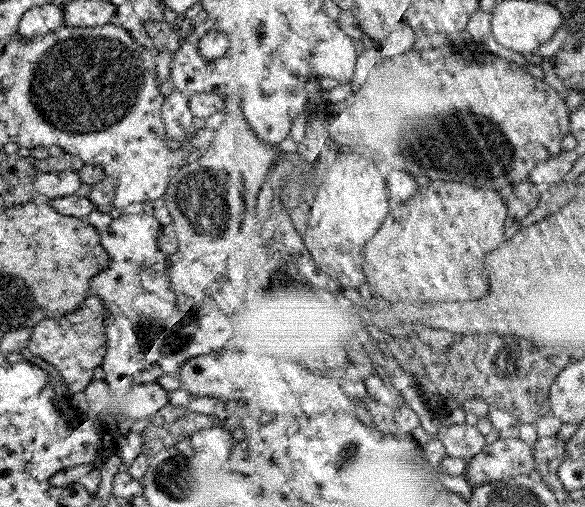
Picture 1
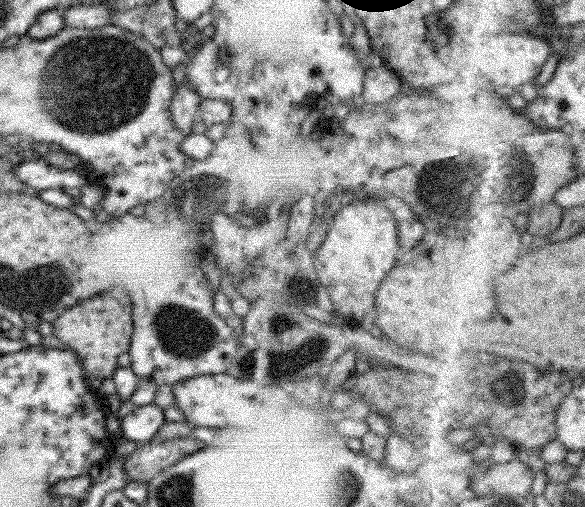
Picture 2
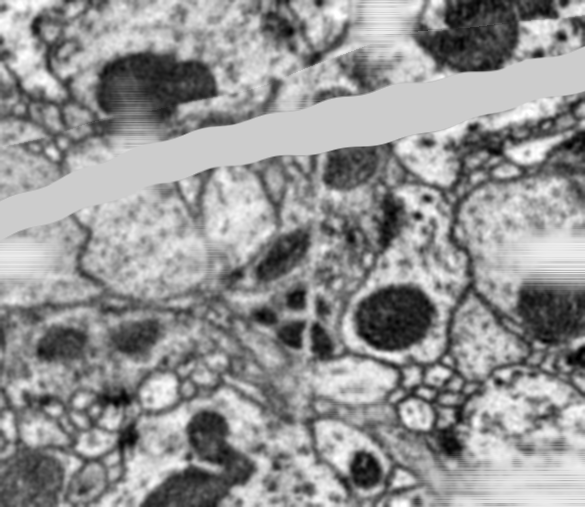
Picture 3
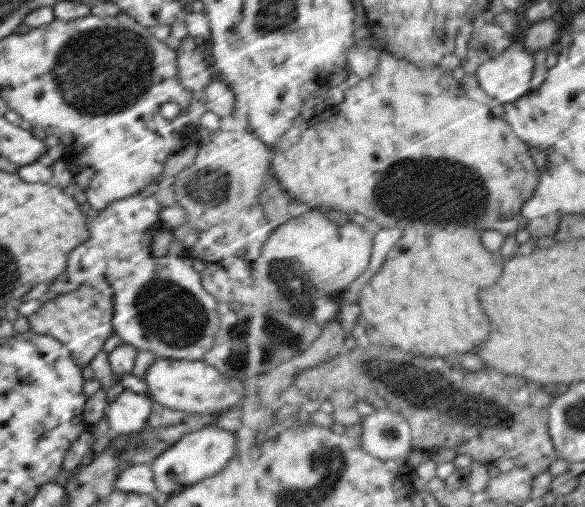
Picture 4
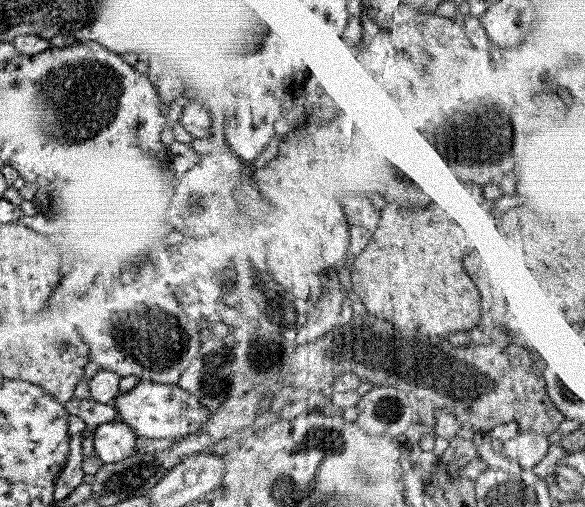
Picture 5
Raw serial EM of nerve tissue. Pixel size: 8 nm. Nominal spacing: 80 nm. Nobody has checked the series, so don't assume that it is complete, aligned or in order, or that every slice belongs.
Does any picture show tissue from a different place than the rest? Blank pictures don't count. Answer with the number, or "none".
none

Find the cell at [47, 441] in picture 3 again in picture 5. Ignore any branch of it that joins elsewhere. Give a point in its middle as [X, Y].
[527, 448]

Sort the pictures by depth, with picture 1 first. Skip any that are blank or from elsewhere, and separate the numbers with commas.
1, 2, 3, 4, 5

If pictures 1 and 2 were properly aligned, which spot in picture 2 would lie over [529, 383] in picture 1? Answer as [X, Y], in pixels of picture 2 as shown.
[534, 408]

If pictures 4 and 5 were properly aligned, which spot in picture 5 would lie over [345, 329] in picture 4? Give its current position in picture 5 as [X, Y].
[341, 307]

